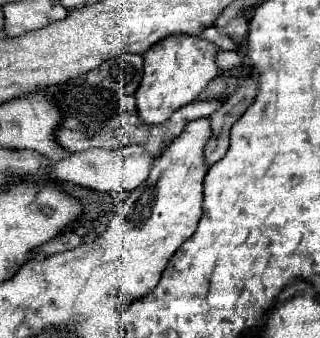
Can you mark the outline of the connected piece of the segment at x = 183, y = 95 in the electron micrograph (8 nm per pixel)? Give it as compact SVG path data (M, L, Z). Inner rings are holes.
M169 36L155 44L145 54L143 80L135 92L137 114L143 124L157 126L165 122L177 108L191 104L203 92L203 88L219 74L215 66L217 46L213 42L195 36Z

